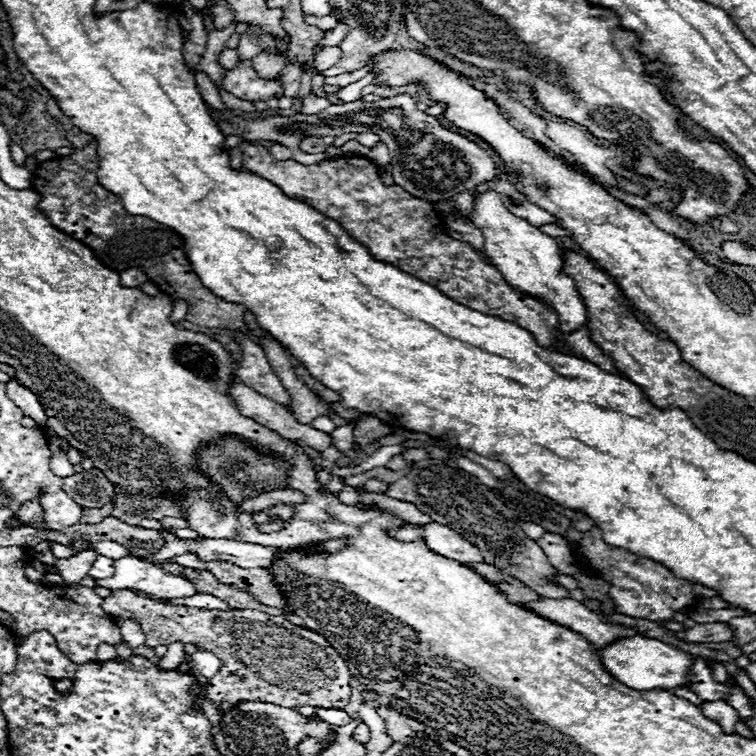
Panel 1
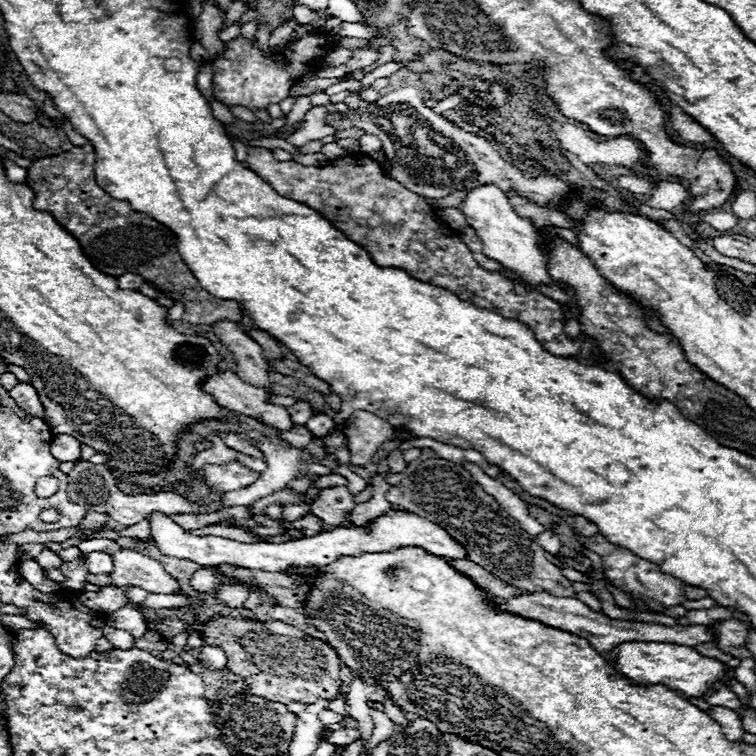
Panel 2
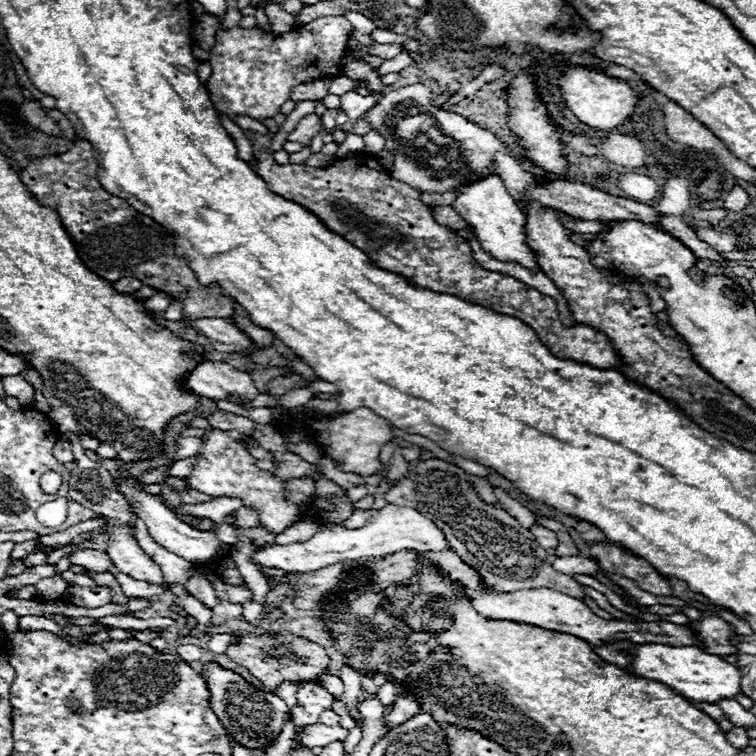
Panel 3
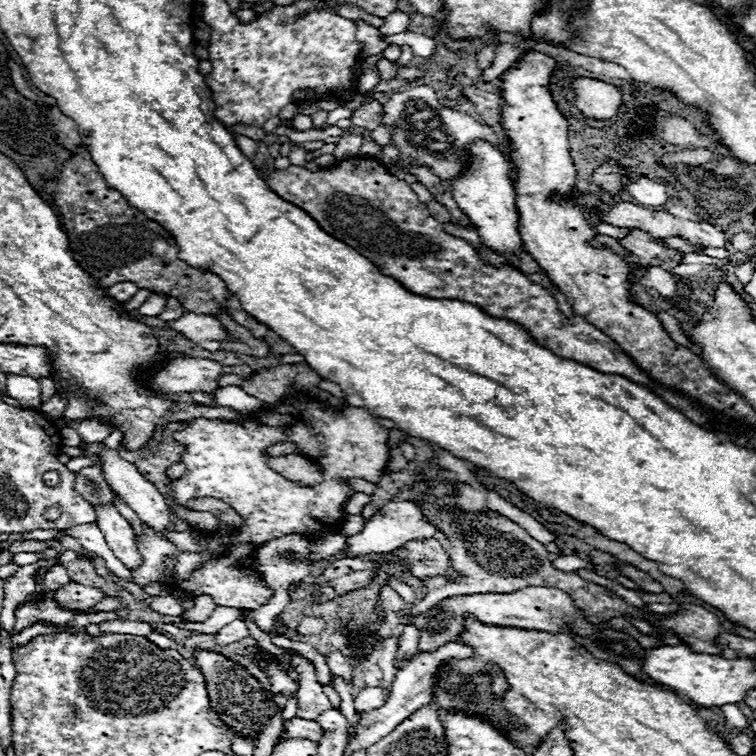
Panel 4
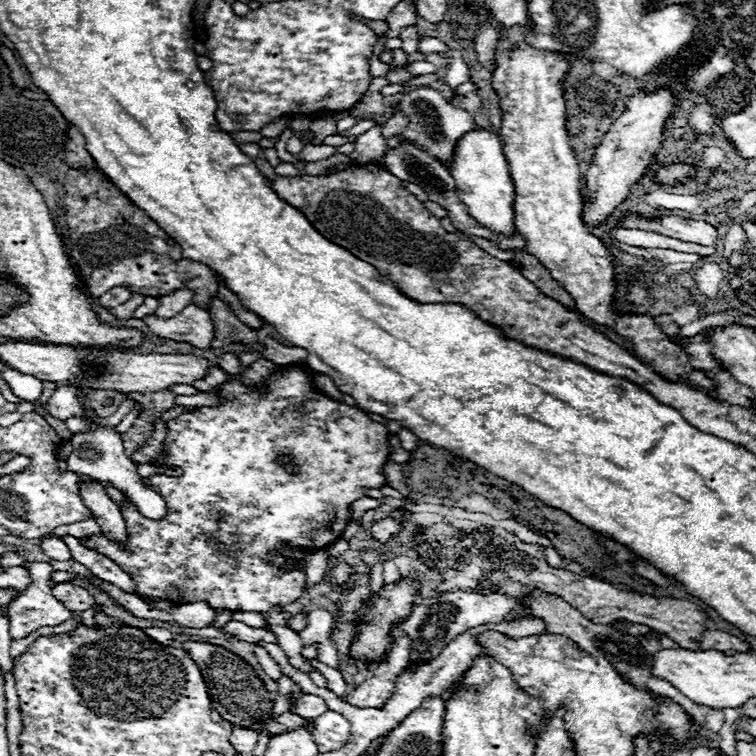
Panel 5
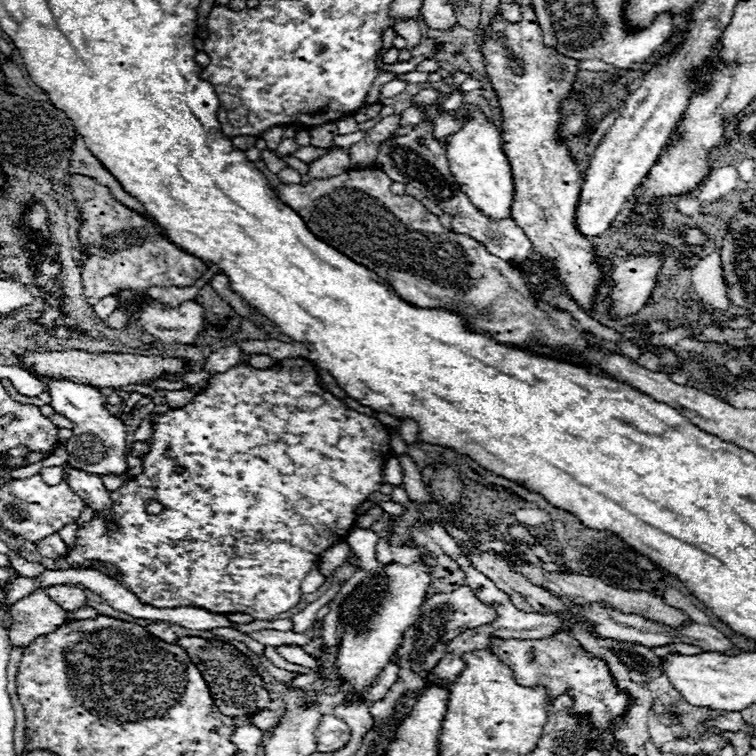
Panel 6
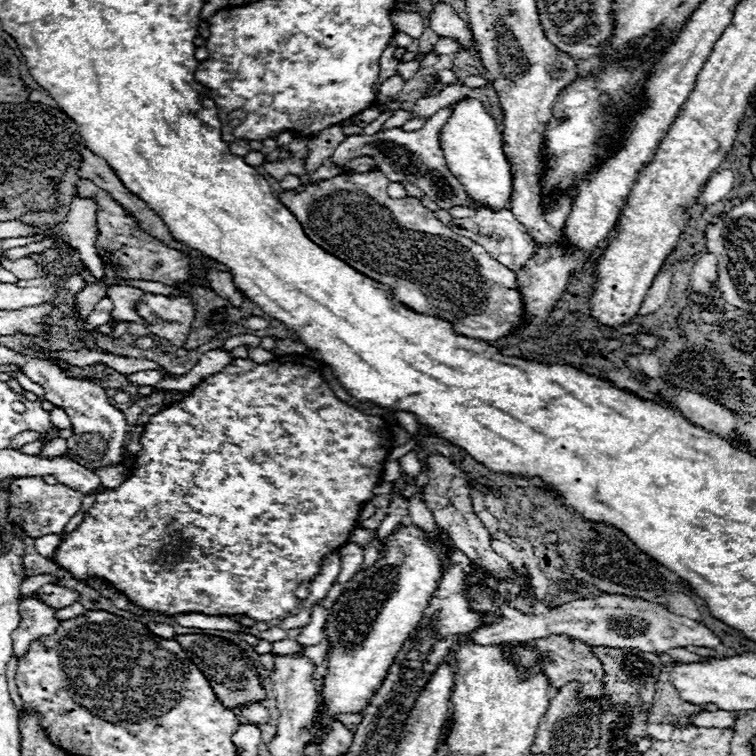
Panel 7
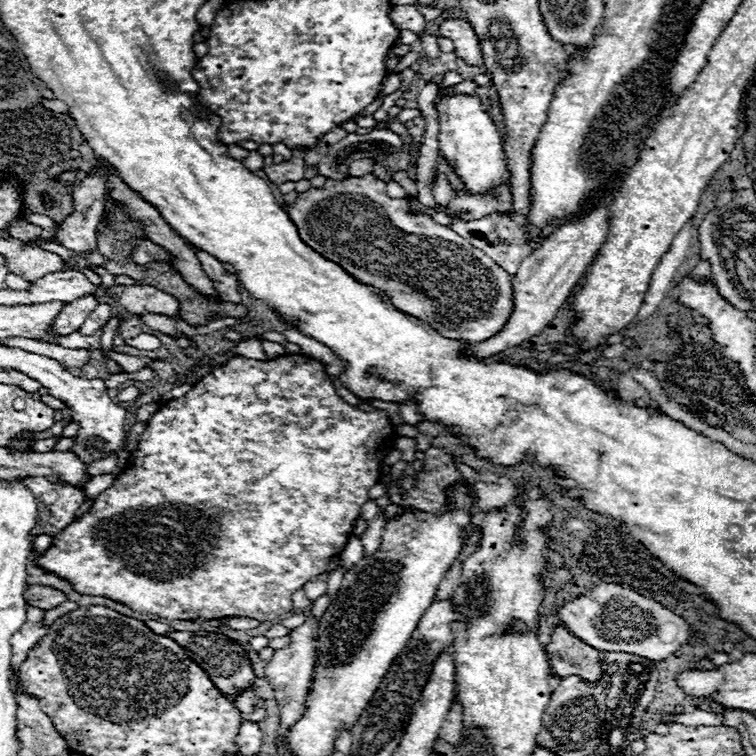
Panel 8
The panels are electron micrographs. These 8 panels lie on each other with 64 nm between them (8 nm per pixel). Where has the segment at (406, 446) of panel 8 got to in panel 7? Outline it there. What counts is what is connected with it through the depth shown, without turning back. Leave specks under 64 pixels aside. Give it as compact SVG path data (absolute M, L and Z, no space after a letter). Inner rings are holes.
M408 452L408 454L402 456L398 462L400 462L400 466L402 466L402 472L406 474L406 476L404 476L406 484L416 484L416 478L418 478L420 468L422 468L420 460L416 458L416 454L414 454L414 452Z

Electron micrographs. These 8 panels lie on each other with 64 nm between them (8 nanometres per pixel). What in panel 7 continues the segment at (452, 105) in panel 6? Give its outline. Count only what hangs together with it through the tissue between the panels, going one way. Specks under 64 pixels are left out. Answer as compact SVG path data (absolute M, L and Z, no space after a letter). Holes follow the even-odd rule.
M452 104L440 108L432 118L426 120L424 128L420 128L416 132L388 130L388 132L378 132L378 134L372 134L372 136L356 136L354 134L354 136L350 136L348 140L344 140L336 146L332 158L338 164L346 164L354 156L368 154L376 160L376 168L382 170L390 182L410 182L410 184L418 186L430 200L434 200L438 204L438 208L442 208L442 210L450 210L452 206L474 208L474 204L468 198L464 186L460 186L460 182L446 168L444 152L442 152L440 140L438 140L442 124L448 120L448 116L452 116L450 106ZM478 208L478 210L474 210L474 216L454 220L454 226L450 226L450 228L452 228L452 232L456 232L460 236L466 236L466 238L472 238L474 242L480 242L480 246L484 246L484 250L488 250L488 254L492 254L498 262L504 262L504 266L508 266L510 270L522 268L524 262L536 250L534 240L526 234L524 226L508 210L490 212L486 208L482 208L482 210Z

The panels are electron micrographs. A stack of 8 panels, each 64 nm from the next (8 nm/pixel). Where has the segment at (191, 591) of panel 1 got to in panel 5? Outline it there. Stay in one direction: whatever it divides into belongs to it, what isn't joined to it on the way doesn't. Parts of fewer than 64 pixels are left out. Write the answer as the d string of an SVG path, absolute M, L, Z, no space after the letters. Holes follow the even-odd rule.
M100 484L92 486L92 488L80 486L80 494L82 494L84 502L88 502L88 508L92 510L102 534L108 536L108 540L112 540L112 542L124 544L128 540L126 522L120 514L120 508L108 498L106 490Z

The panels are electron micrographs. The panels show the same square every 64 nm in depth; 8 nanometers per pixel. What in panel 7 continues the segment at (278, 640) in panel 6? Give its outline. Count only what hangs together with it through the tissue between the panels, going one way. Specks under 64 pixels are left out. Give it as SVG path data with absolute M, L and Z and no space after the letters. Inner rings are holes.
M316 606L310 618L310 624L302 628L302 634L298 634L298 644L302 646L314 646L324 640L324 624L326 624L328 612L322 606ZM274 626L274 628L270 628L270 630L264 630L264 632L260 632L256 638L258 640L266 640L266 642L278 642L278 640L284 640L288 636L285 630L282 628L278 628L278 626Z

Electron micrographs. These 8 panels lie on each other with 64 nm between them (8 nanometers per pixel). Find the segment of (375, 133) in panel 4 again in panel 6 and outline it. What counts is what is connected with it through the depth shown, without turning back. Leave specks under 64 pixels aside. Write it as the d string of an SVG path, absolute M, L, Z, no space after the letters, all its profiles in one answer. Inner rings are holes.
M408 108L400 112L400 126L416 126L422 120L422 110L420 108Z

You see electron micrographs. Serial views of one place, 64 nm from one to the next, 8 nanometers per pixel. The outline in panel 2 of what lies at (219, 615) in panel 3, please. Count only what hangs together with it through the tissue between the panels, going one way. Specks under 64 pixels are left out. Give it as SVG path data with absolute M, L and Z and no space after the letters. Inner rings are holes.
M240 584L240 586L224 588L218 598L220 598L222 602L228 602L230 606L242 606L244 600L246 600L246 596L248 596L248 592L244 592L244 586Z

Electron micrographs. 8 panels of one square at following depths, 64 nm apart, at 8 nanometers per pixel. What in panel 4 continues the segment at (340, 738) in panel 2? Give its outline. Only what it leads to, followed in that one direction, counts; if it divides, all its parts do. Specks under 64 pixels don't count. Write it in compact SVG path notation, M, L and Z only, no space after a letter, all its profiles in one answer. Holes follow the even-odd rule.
M294 718L288 724L288 734L290 734L290 738L310 738L312 742L318 744L318 740L322 740L322 736L324 736L324 730L320 728L318 722Z

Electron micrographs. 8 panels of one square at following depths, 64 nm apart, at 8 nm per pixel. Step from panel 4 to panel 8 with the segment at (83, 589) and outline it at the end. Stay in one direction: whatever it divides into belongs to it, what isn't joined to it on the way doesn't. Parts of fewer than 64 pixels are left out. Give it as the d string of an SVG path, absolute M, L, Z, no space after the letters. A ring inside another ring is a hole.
M34 584L28 586L24 590L24 598L26 602L32 602L32 606L40 606L40 608L52 608L52 606L60 606L62 602L66 602L66 594L60 590L54 590L50 586L42 586L42 584Z

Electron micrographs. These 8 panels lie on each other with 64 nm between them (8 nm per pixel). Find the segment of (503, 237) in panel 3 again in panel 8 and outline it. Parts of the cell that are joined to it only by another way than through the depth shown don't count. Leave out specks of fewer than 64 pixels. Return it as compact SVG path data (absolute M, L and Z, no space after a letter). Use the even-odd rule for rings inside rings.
M452 96L438 104L440 118L440 154L446 158L448 166L456 170L468 192L472 194L492 194L502 184L510 182L510 172L502 152L502 134L498 132L494 120L484 112L482 102L476 96Z

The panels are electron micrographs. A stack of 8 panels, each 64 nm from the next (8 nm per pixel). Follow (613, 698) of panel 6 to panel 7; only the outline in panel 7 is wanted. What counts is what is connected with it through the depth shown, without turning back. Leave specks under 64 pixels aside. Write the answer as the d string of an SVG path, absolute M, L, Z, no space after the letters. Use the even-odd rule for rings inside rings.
M556 634L556 636L550 636L550 638L540 638L540 640L532 640L530 646L534 646L538 652L540 652L540 658L544 664L538 664L538 666L532 666L530 670L524 670L520 668L518 670L518 676L520 680L528 680L530 676L536 676L536 674L544 674L550 682L550 686L554 686L556 690L560 690L562 686L566 686L568 682L578 682L578 698L580 700L586 700L586 698L592 698L592 700L598 700L600 706L604 708L606 706L606 696L604 696L604 668L602 668L602 662L592 654L592 650L576 640L576 638L570 638L570 636L564 636L564 634Z

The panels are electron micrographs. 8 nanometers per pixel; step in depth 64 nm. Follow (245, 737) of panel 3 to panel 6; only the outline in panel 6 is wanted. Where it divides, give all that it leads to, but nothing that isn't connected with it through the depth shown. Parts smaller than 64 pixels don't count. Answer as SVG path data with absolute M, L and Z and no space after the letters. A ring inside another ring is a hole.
M180 638L178 644L188 652L192 662L200 660L200 662L194 662L194 664L198 666L204 680L208 682L214 704L218 706L218 710L224 716L246 718L250 714L256 714L258 710L266 710L268 704L272 702L270 692L264 688L262 678L258 676L256 668L234 646L218 642L218 640L206 640L206 638Z

